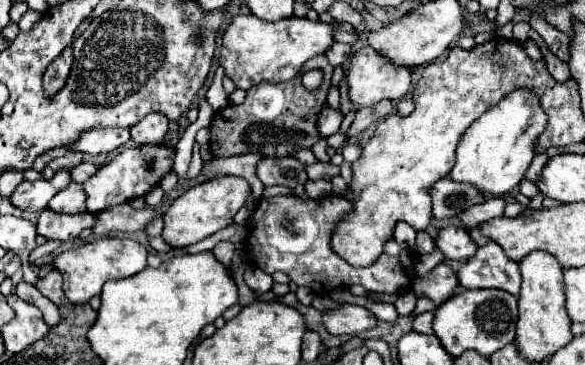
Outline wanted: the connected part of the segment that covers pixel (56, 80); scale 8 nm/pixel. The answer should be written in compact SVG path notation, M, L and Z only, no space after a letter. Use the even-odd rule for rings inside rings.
M66 47L46 69L44 77L42 77L42 85L46 95L56 95L58 91L62 91L68 75L70 75L70 67L72 67L72 47Z

